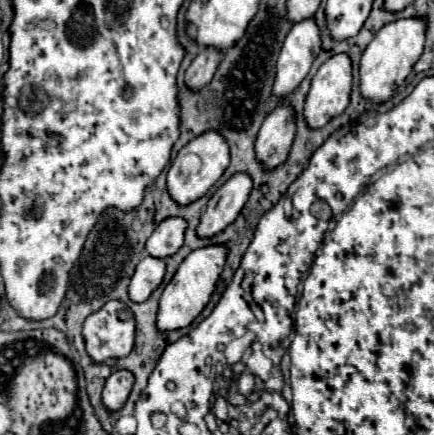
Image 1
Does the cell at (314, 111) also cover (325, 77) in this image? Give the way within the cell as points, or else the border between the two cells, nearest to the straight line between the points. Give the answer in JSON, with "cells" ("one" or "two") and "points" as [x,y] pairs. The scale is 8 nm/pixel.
{"cells":"one","points":[[321,94]]}

